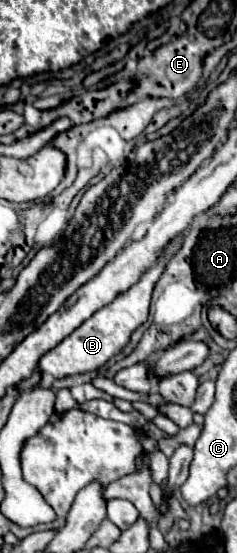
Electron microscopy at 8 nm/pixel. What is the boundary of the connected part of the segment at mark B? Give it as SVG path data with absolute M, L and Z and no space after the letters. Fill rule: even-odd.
M180 233L178 237L174 237L158 255L156 265L152 265L146 273L142 273L142 277L138 279L138 283L134 283L128 291L120 293L112 303L104 305L102 309L98 309L92 317L88 317L78 329L74 329L62 343L58 343L54 349L50 349L38 363L38 369L42 373L50 373L56 379L62 377L70 377L70 375L78 375L78 373L88 373L88 371L98 371L100 367L104 367L114 355L118 355L130 341L130 335L148 319L148 307L150 307L150 297L152 297L152 289L156 285L156 281L160 279L166 263L170 261L170 257L180 249L184 241L184 235Z

